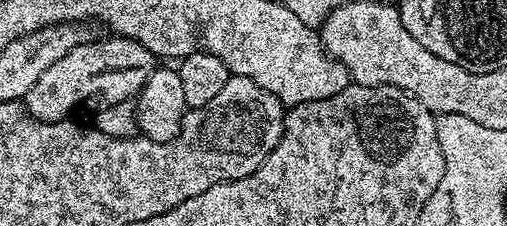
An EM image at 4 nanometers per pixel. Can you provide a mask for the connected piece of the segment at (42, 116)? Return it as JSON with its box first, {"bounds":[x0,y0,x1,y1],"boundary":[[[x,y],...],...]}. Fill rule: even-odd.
{"bounds":[24,34,159,122],"boundary":[[[116,34],[110,40],[98,38],[86,44],[77,44],[59,62],[54,62],[45,73],[35,81],[35,86],[24,98],[25,109],[39,122],[59,122],[74,115],[77,104],[92,96],[102,96],[102,101],[114,104],[133,100],[137,93],[159,67],[158,57],[153,56],[147,46],[126,36]]]}

